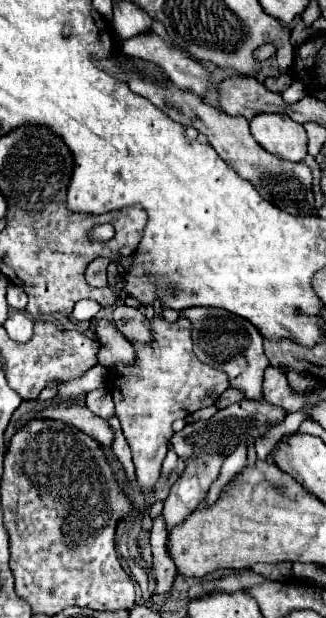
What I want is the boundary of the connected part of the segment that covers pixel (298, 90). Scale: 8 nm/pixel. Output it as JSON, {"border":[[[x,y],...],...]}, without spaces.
{"border":[[[295,78],[295,80],[291,82],[291,86],[283,92],[283,98],[285,98],[285,100],[289,100],[289,102],[297,102],[297,100],[301,100],[301,96],[303,96],[303,94],[307,94],[307,92],[305,92],[305,86],[303,86],[303,82],[301,82],[301,80],[297,80],[297,78]]]}

